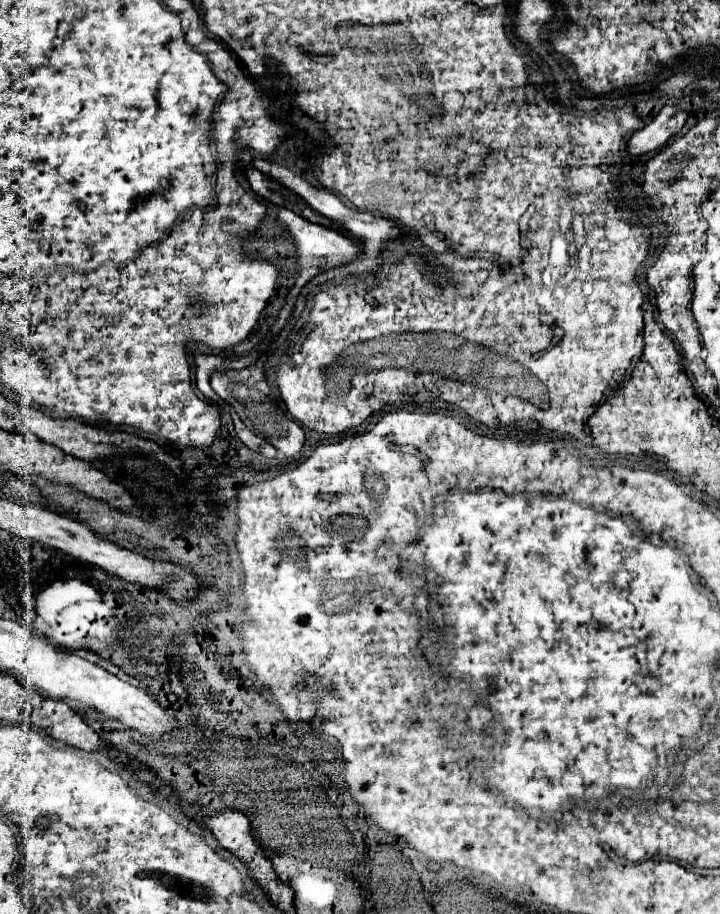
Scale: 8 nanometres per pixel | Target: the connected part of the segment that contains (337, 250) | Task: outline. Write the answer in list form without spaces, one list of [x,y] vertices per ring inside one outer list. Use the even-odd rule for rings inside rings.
[[[279,208],[279,216],[277,220],[291,232],[295,244],[297,244],[297,252],[299,252],[299,266],[301,266],[301,276],[297,280],[297,288],[305,286],[311,278],[315,278],[317,274],[321,272],[327,272],[331,268],[337,268],[337,266],[345,266],[353,260],[359,260],[363,256],[363,250],[353,244],[349,238],[341,236],[339,232],[335,230],[329,230],[325,226],[319,226],[319,224],[311,224],[307,220],[303,220],[301,216],[293,214],[291,210],[283,210]]]

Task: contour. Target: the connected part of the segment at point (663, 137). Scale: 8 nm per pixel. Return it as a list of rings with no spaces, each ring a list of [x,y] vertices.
[[[663,106],[661,112],[645,128],[631,136],[627,142],[627,152],[631,156],[639,156],[663,148],[667,140],[685,126],[685,120],[687,112],[675,112],[675,106]]]

